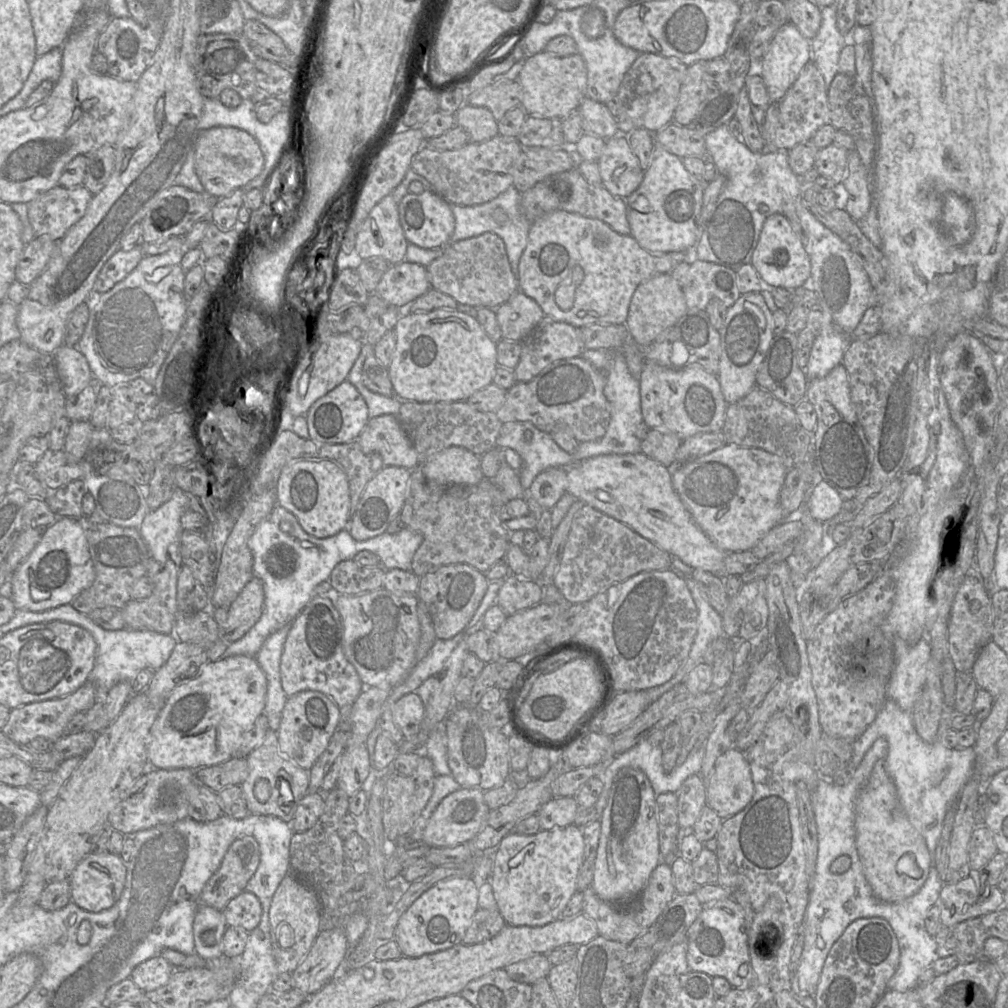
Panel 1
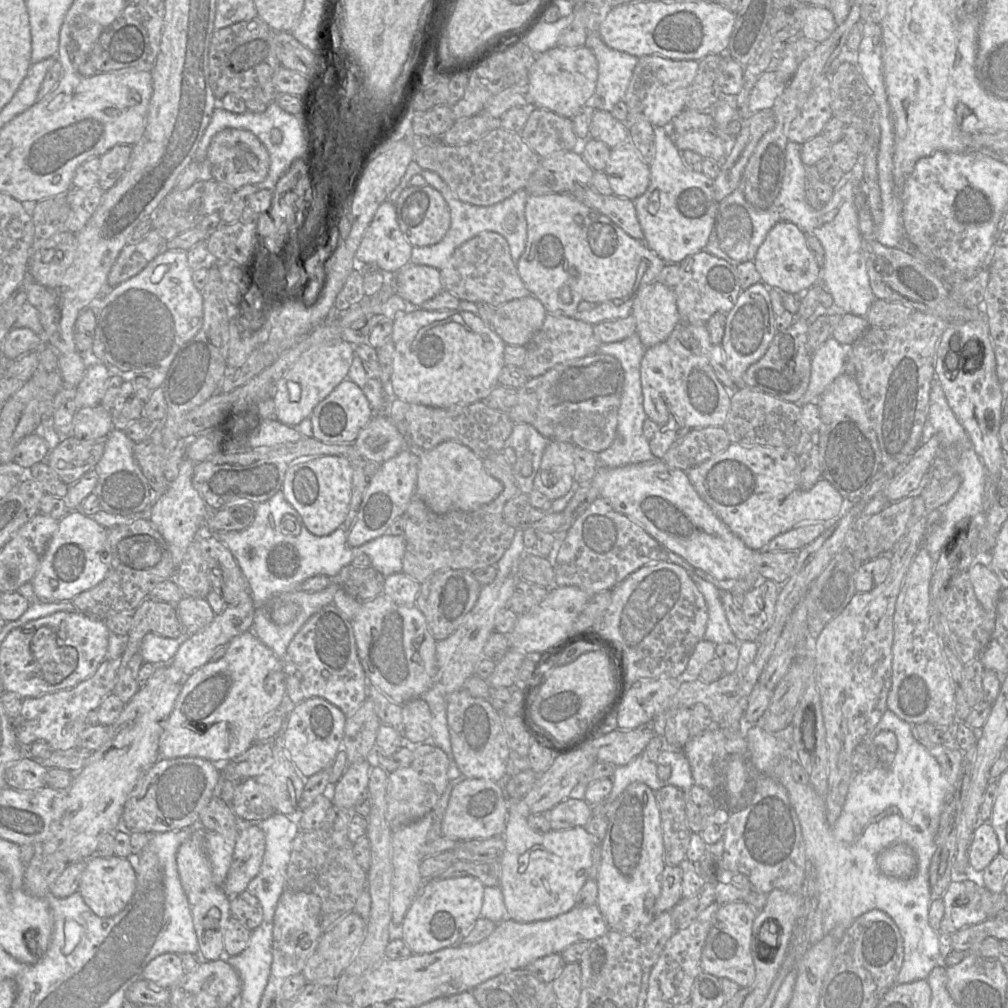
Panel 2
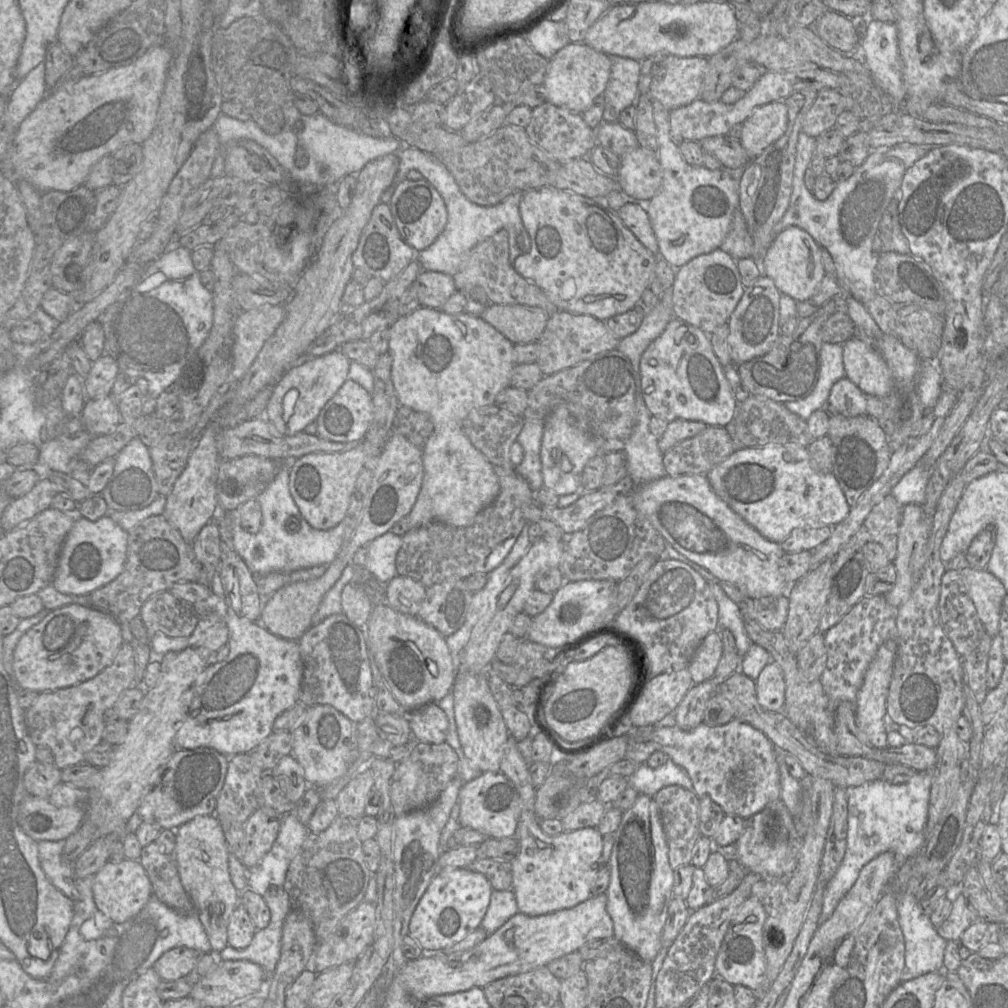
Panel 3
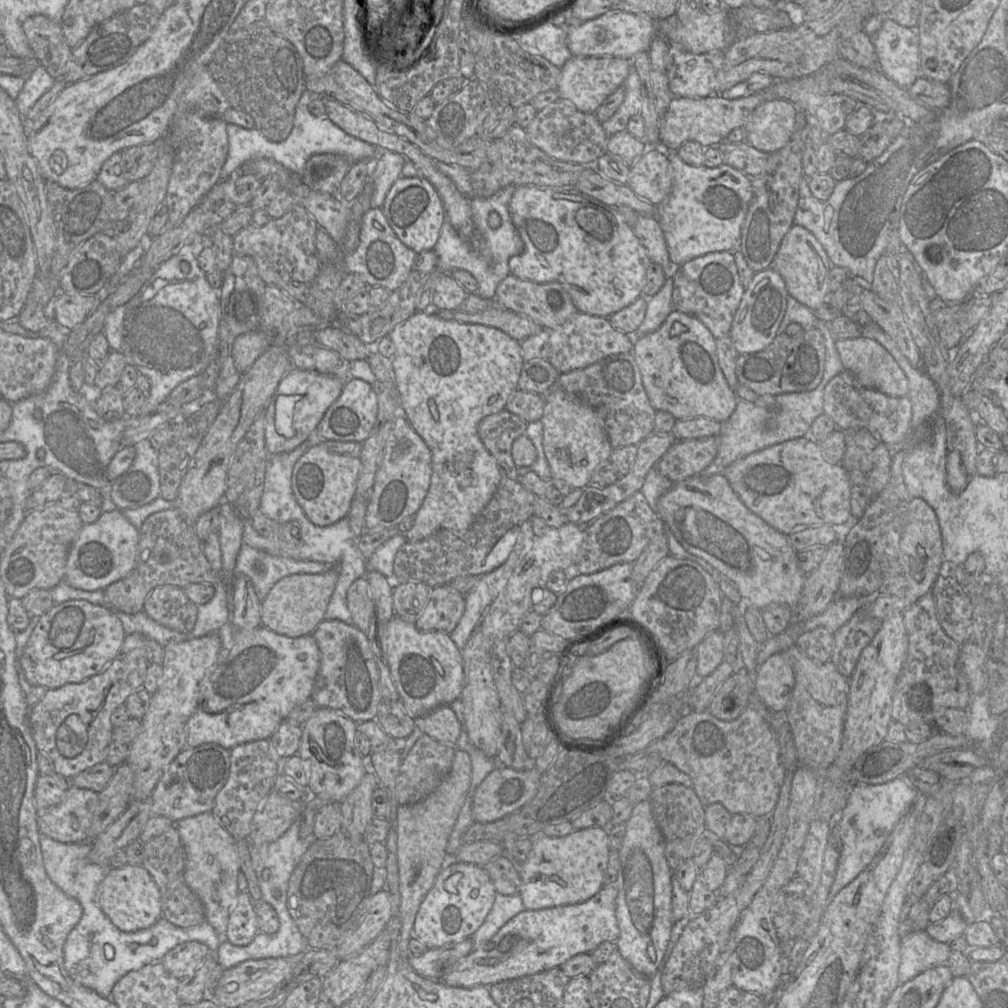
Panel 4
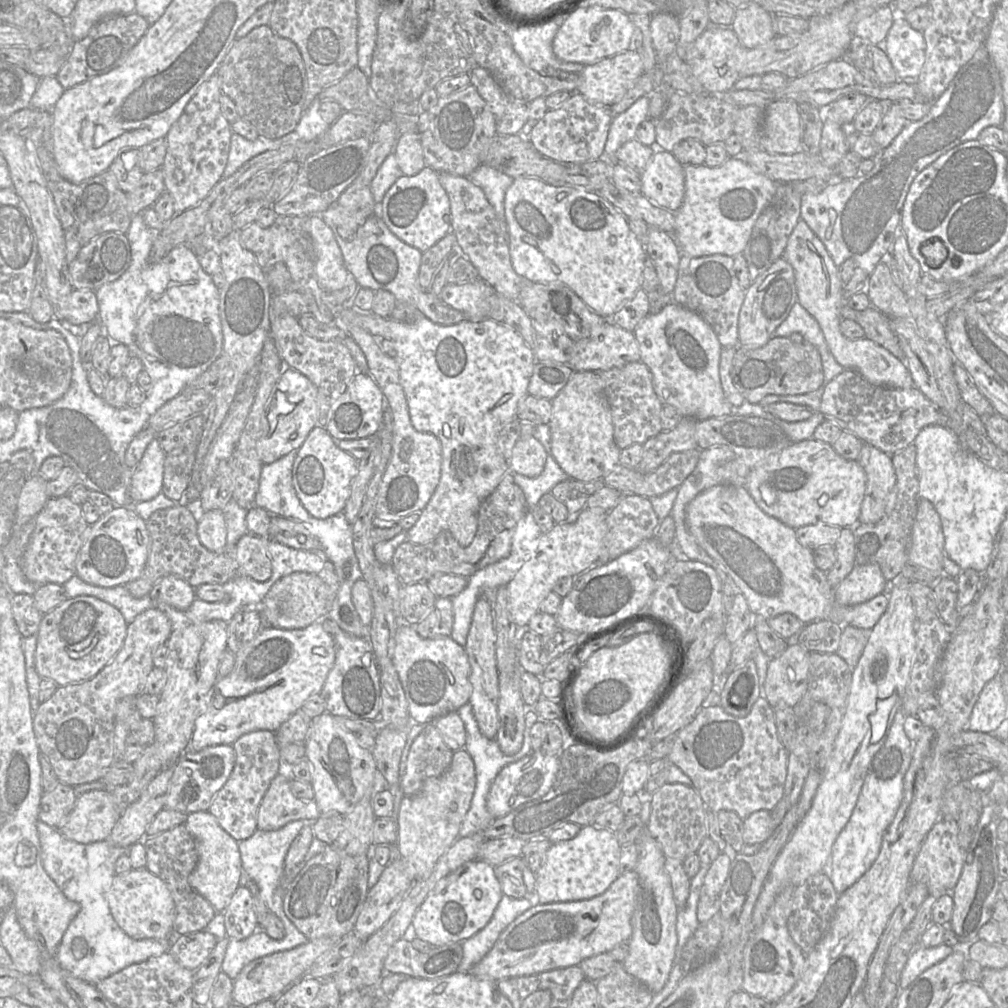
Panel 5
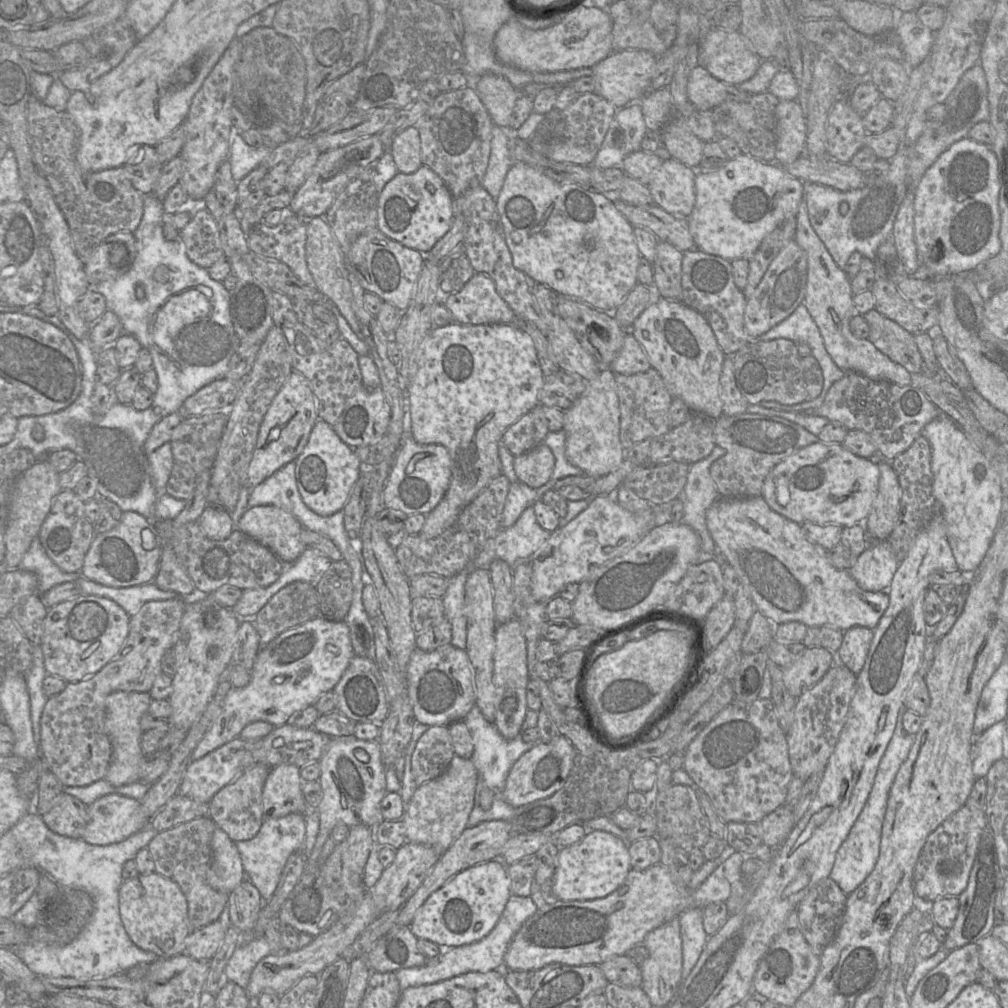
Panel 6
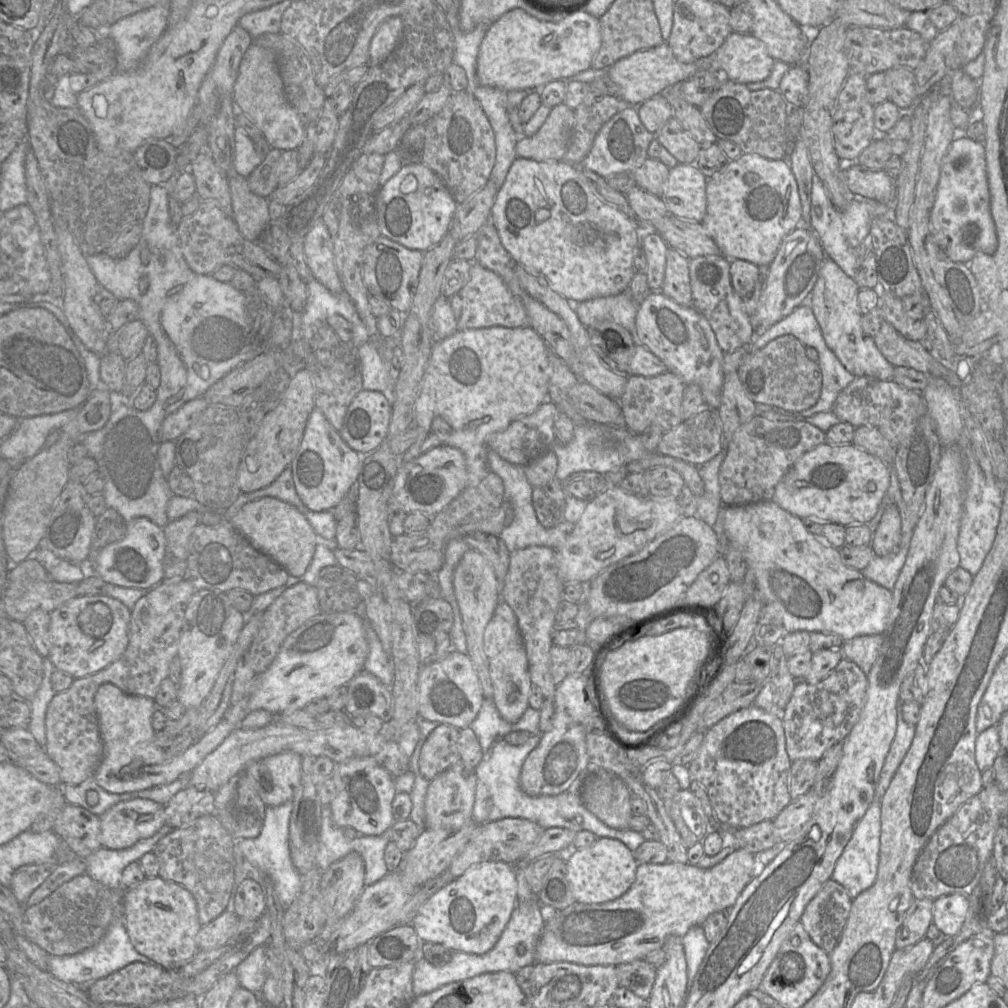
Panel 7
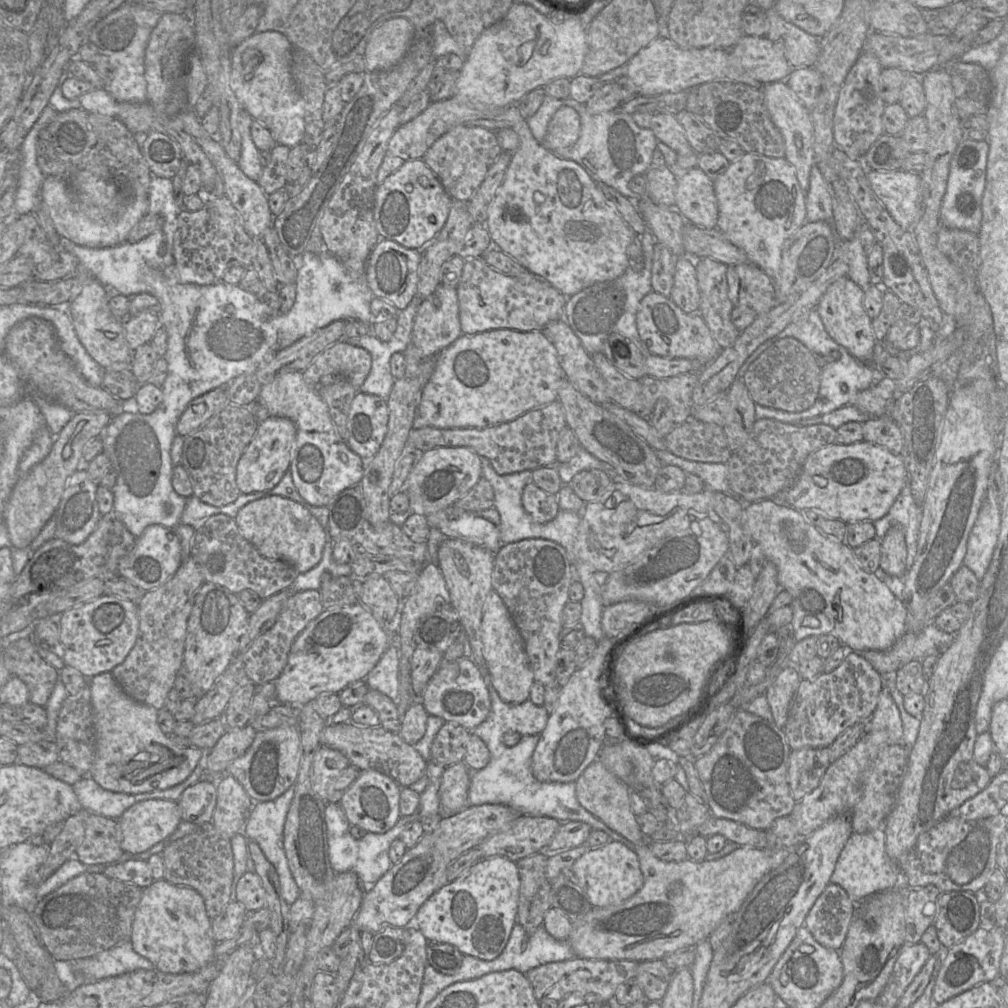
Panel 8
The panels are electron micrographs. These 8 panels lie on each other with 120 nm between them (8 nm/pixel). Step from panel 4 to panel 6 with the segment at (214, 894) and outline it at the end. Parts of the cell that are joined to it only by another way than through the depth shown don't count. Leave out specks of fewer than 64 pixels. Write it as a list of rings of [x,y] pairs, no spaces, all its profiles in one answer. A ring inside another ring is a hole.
[[[216,827],[212,836],[212,861],[206,873],[207,883],[215,890],[229,894],[245,880],[245,871],[236,843]]]

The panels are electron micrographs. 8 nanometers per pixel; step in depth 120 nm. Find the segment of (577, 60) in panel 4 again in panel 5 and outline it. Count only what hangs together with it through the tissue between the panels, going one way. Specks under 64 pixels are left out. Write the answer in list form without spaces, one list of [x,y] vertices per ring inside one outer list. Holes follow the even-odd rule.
[[[629,48],[597,63],[585,65],[578,73],[577,92],[593,104],[612,107],[643,73],[643,62],[639,54]]]

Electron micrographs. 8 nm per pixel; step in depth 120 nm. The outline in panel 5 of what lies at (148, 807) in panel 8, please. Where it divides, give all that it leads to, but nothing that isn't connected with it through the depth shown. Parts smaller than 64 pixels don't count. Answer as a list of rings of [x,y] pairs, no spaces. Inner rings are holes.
[[[90,790],[77,796],[73,810],[58,830],[82,844],[105,841],[120,815],[110,790]]]

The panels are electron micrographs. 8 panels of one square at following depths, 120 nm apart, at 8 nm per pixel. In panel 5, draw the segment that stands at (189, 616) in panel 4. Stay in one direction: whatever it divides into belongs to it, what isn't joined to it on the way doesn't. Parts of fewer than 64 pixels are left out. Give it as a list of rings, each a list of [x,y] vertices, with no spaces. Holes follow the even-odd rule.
[[[177,575],[161,578],[149,593],[156,604],[166,604],[178,610],[188,609],[196,599],[196,590]]]

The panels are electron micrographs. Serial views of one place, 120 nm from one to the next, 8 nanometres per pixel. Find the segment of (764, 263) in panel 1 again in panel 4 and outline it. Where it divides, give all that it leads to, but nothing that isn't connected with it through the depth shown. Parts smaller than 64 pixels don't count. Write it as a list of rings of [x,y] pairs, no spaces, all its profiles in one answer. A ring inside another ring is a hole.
[[[793,225],[783,237],[779,249],[769,268],[783,278],[791,297],[814,311],[825,303],[829,293],[829,271],[831,262],[815,236],[799,225]]]

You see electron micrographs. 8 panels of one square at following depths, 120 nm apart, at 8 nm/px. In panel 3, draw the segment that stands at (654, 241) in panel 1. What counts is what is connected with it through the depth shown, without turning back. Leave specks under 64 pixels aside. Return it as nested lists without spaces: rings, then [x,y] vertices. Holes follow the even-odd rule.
[[[653,100],[653,116],[657,129],[657,157],[662,169],[662,184],[656,195],[645,204],[654,231],[659,258],[671,267],[680,268],[693,258],[719,249],[733,214],[739,208],[739,172],[720,168],[694,167],[683,159],[678,143],[670,136],[669,111]]]

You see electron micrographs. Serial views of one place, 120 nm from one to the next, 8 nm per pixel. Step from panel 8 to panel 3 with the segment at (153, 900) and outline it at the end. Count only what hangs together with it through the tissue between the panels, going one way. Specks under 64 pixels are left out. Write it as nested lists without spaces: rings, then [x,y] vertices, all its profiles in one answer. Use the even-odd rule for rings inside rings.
[[[124,859],[118,864],[107,862],[93,876],[93,898],[97,908],[114,923],[124,923],[136,916],[153,895],[152,885],[139,860]]]

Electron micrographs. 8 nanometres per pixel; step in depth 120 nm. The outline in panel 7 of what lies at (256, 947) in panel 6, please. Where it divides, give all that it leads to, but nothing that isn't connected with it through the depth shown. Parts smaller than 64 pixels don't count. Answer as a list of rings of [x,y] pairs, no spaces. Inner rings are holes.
[[[265,946],[255,948],[236,968],[239,985],[252,993],[259,993],[266,980]]]

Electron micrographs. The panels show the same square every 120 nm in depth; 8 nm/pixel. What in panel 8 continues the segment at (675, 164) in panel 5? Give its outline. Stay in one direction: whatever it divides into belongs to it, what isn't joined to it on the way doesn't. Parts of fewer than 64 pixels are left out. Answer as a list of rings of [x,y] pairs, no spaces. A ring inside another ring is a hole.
[[[698,167],[677,179],[674,208],[690,222],[706,229],[716,227],[718,204],[713,181]]]

